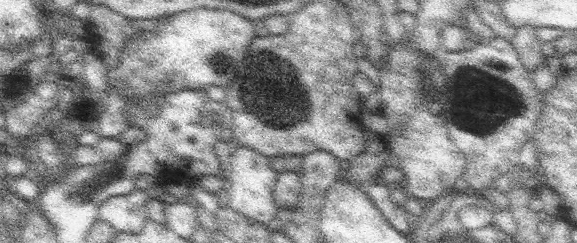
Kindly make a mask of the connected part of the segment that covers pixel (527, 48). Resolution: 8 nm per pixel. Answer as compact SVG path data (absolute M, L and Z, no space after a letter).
M531 25L519 27L517 33L515 33L515 37L511 39L511 43L513 43L515 51L517 51L519 61L521 61L523 67L525 67L527 71L531 71L531 73L535 73L535 69L541 67L541 65L547 61L547 57L545 57L543 51L541 51L541 41L537 39L535 29L537 29L537 27L531 27Z

